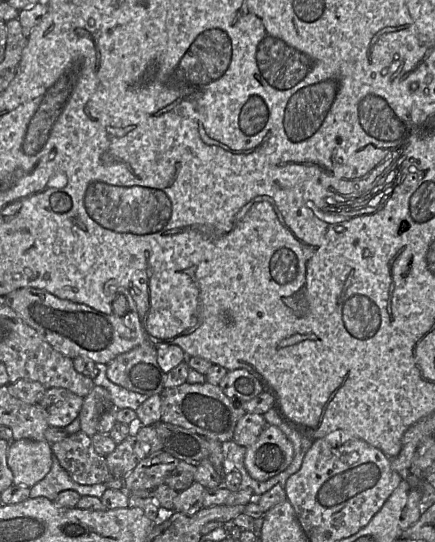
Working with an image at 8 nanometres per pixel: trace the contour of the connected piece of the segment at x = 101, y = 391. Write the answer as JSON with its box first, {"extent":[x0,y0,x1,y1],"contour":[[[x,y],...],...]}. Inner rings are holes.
{"extent":[79,385,111,437],"contour":[[[95,385],[84,398],[79,413],[81,431],[90,437],[98,433],[99,419],[111,406],[109,392],[104,387]]]}

